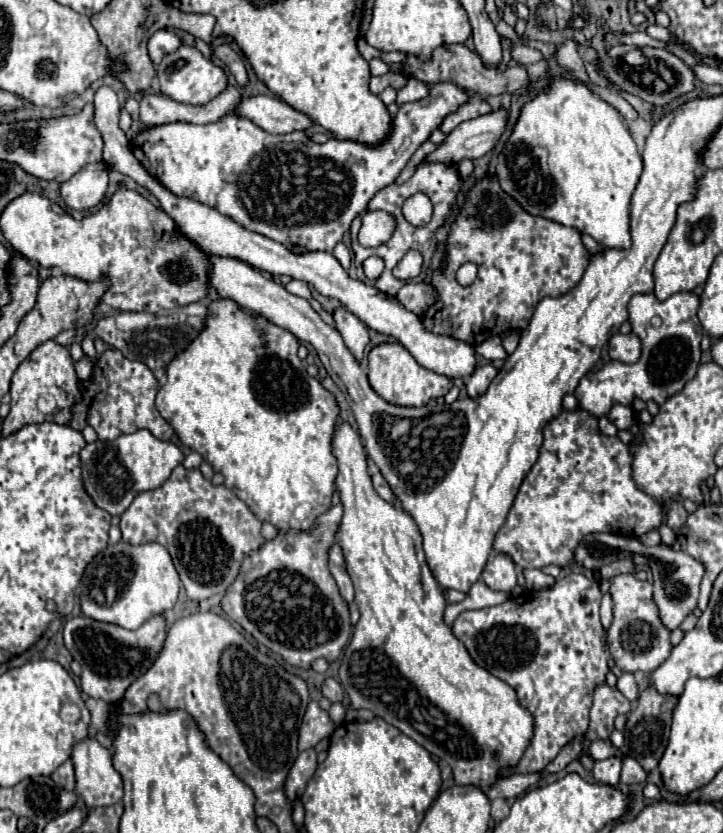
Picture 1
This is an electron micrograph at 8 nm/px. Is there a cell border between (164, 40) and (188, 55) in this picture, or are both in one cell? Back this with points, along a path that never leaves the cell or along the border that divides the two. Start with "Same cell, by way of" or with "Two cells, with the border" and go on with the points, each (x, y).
Two cells, with the border (156, 66), (160, 64), (160, 62), (164, 59), (164, 56), (172, 54), (172, 52), (175, 52), (183, 44)

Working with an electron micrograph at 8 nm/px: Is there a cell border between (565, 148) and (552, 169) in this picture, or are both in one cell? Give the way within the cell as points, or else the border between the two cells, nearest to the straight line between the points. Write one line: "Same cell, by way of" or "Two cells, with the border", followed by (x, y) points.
Same cell, by way of (561, 160)

